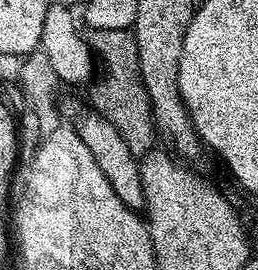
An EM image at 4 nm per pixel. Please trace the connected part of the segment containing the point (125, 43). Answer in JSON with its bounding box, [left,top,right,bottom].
[86,28,154,155]

